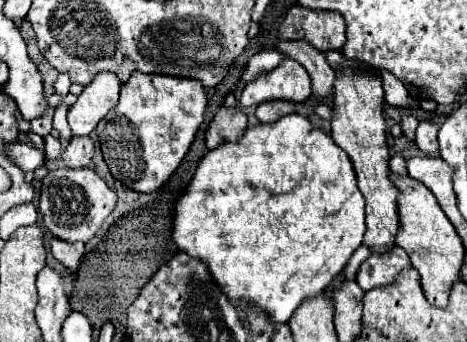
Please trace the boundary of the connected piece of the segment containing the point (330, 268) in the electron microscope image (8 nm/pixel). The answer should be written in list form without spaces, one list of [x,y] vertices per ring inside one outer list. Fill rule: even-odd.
[[[296,113],[282,117],[280,121],[276,121],[272,125],[260,123],[256,127],[250,127],[250,129],[246,129],[244,137],[238,143],[222,143],[218,149],[208,151],[200,159],[198,169],[196,169],[190,185],[178,199],[176,211],[174,211],[174,243],[176,243],[176,247],[186,251],[190,257],[202,259],[202,263],[208,265],[208,271],[212,273],[216,283],[222,287],[222,291],[226,291],[226,295],[230,295],[230,299],[234,299],[234,301],[240,299],[240,301],[248,301],[248,303],[262,307],[276,323],[288,323],[288,319],[294,315],[294,311],[300,307],[300,303],[304,299],[322,293],[338,277],[338,273],[346,267],[352,253],[362,245],[364,233],[366,233],[364,199],[356,187],[356,173],[354,173],[354,167],[352,167],[346,151],[338,149],[338,145],[330,139],[330,135],[322,133],[306,117],[296,115]]]

